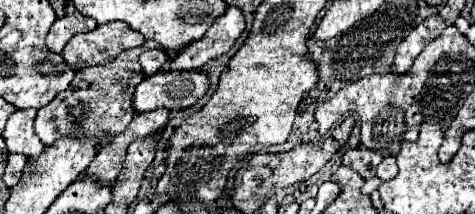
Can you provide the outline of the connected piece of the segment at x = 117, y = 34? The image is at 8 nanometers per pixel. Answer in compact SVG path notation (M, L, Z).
M126 22L100 24L96 30L86 34L76 34L68 40L62 56L70 66L94 66L114 60L120 52L128 48L138 48L146 40L144 36L130 28Z

